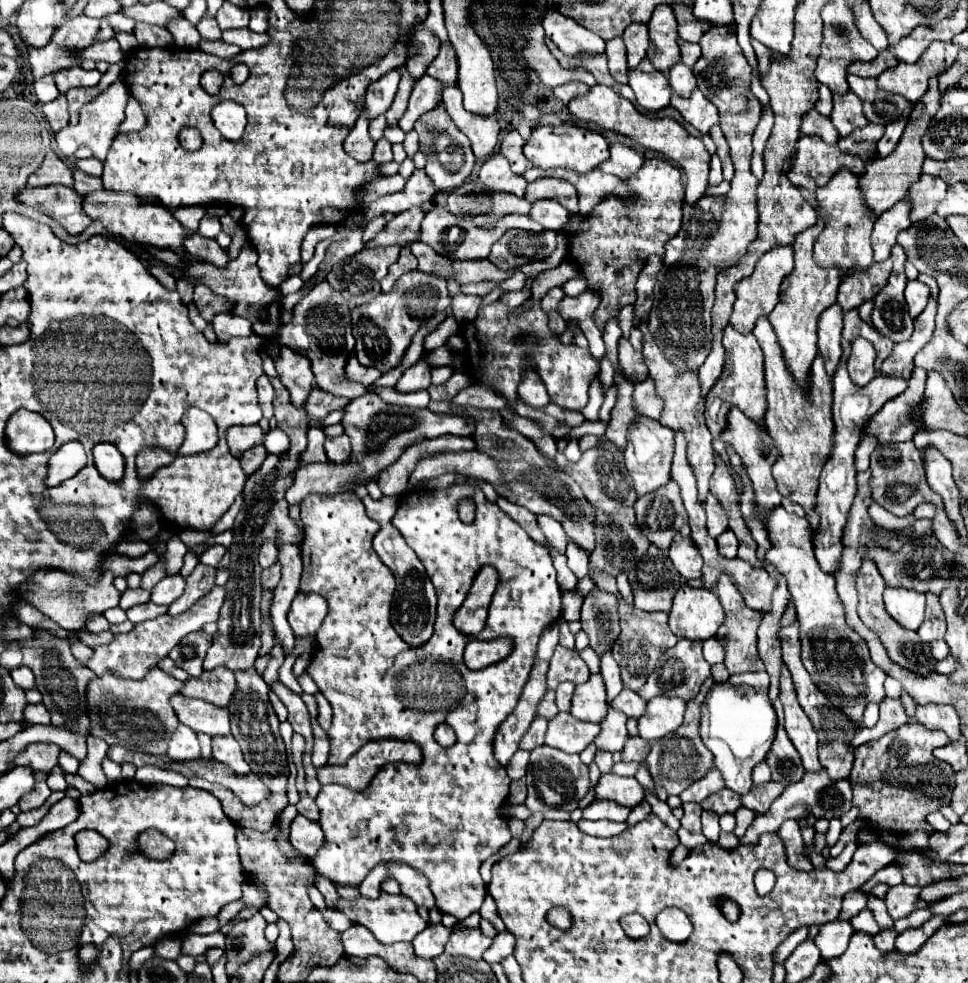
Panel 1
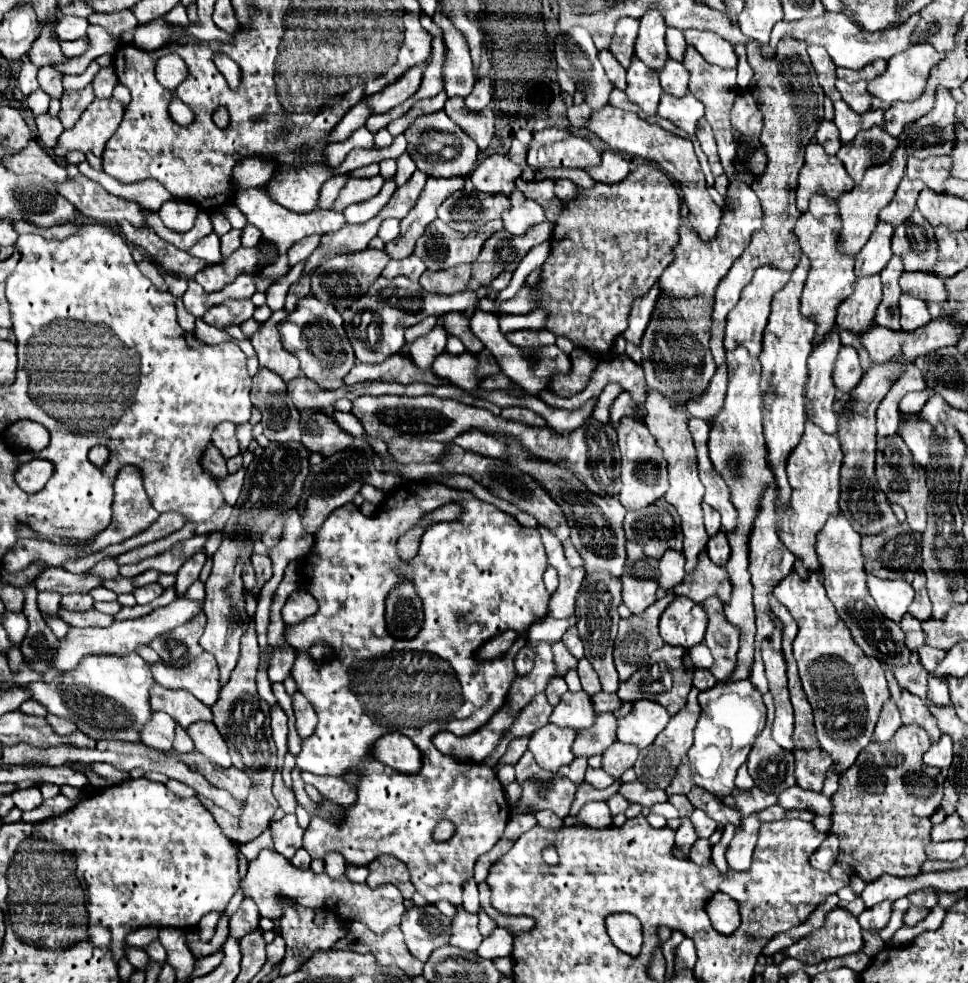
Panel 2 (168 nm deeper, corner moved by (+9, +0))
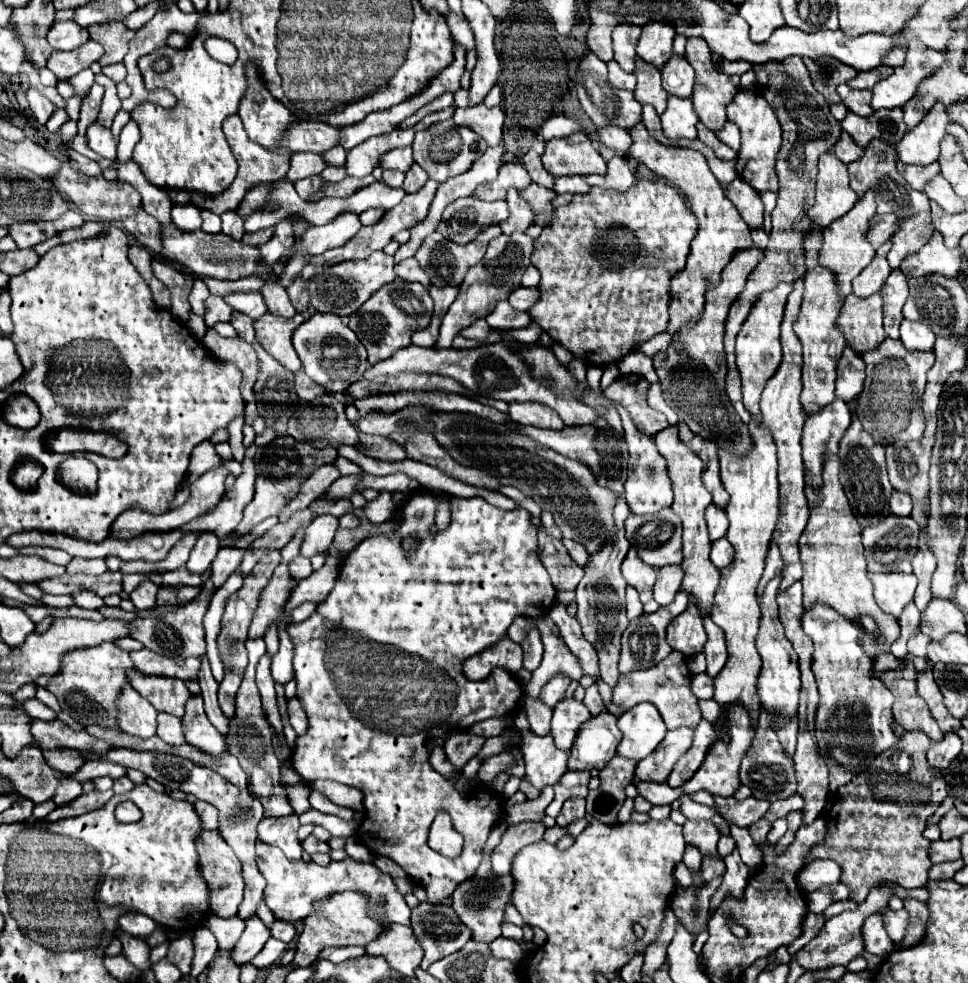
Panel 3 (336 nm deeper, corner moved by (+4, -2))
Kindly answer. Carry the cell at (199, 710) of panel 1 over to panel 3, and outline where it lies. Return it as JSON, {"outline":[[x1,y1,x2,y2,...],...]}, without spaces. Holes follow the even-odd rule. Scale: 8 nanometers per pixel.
{"outline":[[129,672,131,686,147,698,159,712,169,712,177,718,185,716,185,704,193,696,183,680,177,678,165,678,165,676,145,676,135,672]]}

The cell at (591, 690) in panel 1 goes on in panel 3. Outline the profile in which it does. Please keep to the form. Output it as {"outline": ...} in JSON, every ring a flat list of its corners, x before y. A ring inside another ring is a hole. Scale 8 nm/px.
{"outline":[[573,698,561,700,553,708,553,722,551,722,551,736,555,738,557,748,571,750,573,740,579,732,579,726,591,718,591,712,585,708,583,702]]}

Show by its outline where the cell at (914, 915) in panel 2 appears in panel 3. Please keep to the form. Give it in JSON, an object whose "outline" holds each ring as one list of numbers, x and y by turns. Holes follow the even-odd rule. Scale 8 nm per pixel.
{"outline":[[903,908,899,912,893,912,893,910,885,910,883,916,887,916,887,932,891,936,893,942,899,942,905,932,907,932,907,926,909,926,909,912]]}

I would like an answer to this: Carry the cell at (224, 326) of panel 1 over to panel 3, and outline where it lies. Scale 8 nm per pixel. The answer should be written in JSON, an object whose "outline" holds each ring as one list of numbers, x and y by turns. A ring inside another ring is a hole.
{"outline":[[209,296,205,300,207,312,205,312,205,322,207,326,215,326,217,322,231,322,231,316,235,312,233,306,229,306,221,296]]}

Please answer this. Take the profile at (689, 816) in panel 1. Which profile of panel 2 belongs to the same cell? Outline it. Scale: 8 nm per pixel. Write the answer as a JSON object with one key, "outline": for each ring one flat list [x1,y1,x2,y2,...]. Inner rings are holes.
{"outline":[[682,818,682,826,676,830,676,846,684,852,686,860,690,860,690,858,688,858,688,852,690,852,690,846,692,846,696,840,698,840,698,836,696,836,696,832,694,832,694,826,692,826,690,818]]}

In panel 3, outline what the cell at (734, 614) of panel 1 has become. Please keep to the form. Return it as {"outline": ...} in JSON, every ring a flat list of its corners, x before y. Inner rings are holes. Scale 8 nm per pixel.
{"outline":[[703,616,703,622,705,622,705,630,707,630,707,644,705,644,705,656,707,656,707,674,709,676,717,676,725,662,727,662,727,644,725,644,725,632,713,624,711,616]]}

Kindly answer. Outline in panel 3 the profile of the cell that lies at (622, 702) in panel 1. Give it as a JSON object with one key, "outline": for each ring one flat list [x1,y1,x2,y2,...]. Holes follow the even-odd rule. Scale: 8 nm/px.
{"outline":[[597,684,589,686,587,688,587,694,583,698,583,704,589,708,589,712,593,716,599,716,601,712,605,712,605,704,603,704,603,698,599,696,599,690,597,690]]}

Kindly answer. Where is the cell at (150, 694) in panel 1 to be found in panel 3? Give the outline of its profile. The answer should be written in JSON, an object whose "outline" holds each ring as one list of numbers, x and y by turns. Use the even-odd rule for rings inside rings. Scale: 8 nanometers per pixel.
{"outline":[[107,642,107,644,99,644,95,648,81,648,81,650,69,652,63,658,61,672,53,678,43,676,37,680,37,684,47,688,49,692,53,692,57,696,61,708,65,712,69,712,69,716,75,722,79,722,81,726,97,724,97,726,113,730,113,728,119,728,117,700,121,696,119,692,123,692,123,686,129,684,127,670,131,670,131,668,135,668,135,666,133,666,129,652,121,650,113,642]]}

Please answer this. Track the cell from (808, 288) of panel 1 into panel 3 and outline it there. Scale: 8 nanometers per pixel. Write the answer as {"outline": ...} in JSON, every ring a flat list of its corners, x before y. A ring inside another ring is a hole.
{"outline":[[799,278,793,284,793,292,787,298,787,306,785,306,785,316,781,322,781,344,783,344,783,360,777,368,777,372,767,380,765,390,761,394,761,414,763,414,763,422,767,424,767,428,771,428,775,446,777,446,777,460,779,460,779,524,773,532,775,542,779,544,785,568,783,568,783,580,781,580,781,590,785,590,787,586,791,586,795,580,801,580,803,572,801,572,801,562,799,562,799,548,797,548,797,540,807,524,807,516,809,516,809,508,807,508,807,498,803,494,803,458,801,458,801,432,803,432,803,424,805,424,805,414,801,408,801,368,803,368,803,354,801,354,801,344,797,334,793,332,793,324,797,320,799,314,799,306,803,300,803,278]]}

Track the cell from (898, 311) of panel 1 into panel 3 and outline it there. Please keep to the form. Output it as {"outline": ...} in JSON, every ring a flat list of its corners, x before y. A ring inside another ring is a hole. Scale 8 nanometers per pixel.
{"outline":[[893,270,881,288,883,314,885,314,885,334,889,338,899,338,899,324,903,320,903,304,909,294,909,278,901,270]]}

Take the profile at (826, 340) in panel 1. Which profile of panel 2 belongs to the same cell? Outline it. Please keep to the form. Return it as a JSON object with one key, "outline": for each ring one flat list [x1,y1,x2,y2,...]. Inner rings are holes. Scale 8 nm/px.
{"outline":[[834,328,830,334,826,334,824,342,818,344,810,358,808,358,808,382,806,382,806,406,810,406,812,410,812,422,816,426,820,426,826,434,834,434,838,428,838,414,834,412,834,402,836,402,836,386,832,382,832,368,834,368,834,360,836,354,840,350,840,336,838,336,838,328]]}

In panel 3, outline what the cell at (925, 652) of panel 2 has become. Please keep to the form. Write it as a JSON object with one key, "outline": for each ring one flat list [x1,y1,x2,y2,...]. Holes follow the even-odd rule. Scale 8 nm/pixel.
{"outline":[[917,634,917,636,913,636,913,638,909,640,909,652,927,658,927,646,929,646,929,642,931,642,931,640,927,640,927,636]]}

